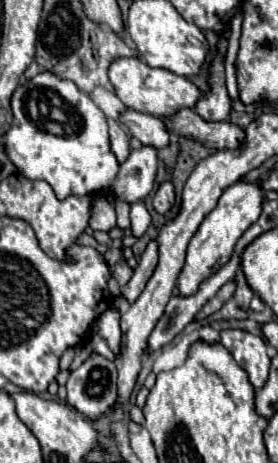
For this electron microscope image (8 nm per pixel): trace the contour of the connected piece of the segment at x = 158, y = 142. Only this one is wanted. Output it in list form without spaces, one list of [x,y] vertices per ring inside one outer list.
[[[122,112],[122,122],[130,128],[132,136],[138,138],[142,144],[162,150],[170,144],[170,132],[160,118],[142,112]]]

